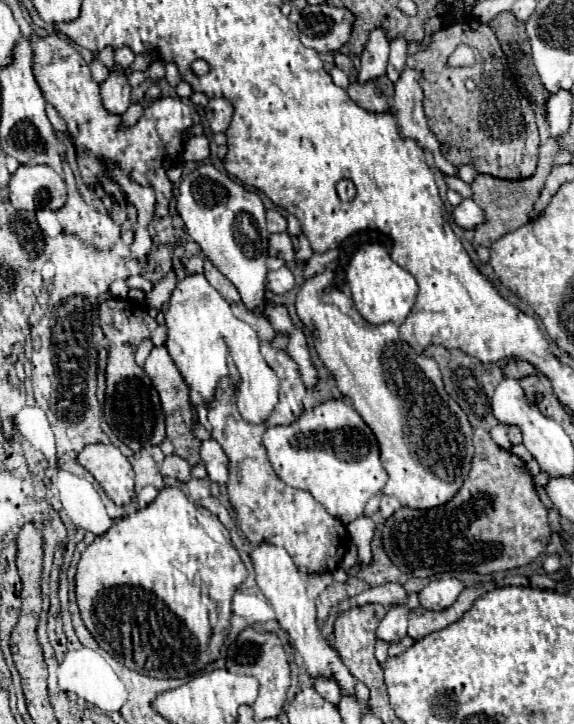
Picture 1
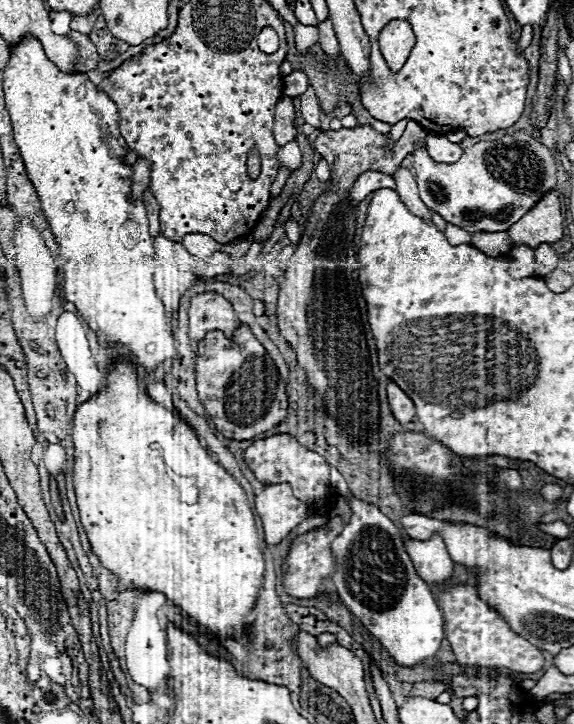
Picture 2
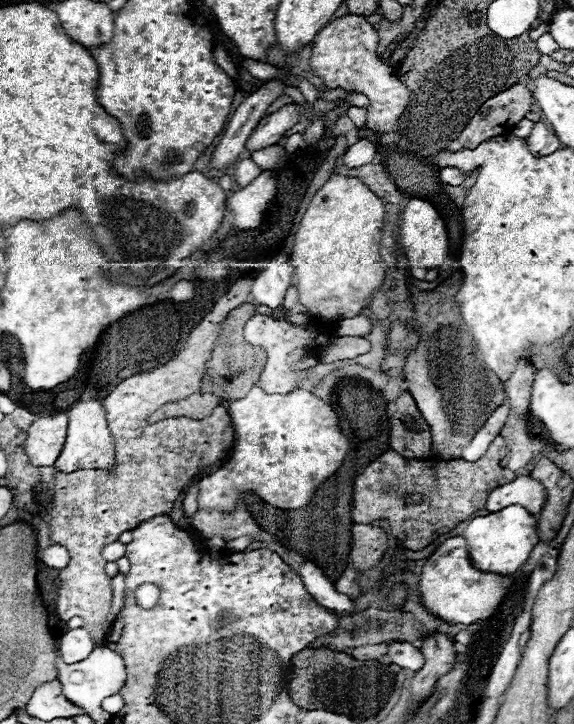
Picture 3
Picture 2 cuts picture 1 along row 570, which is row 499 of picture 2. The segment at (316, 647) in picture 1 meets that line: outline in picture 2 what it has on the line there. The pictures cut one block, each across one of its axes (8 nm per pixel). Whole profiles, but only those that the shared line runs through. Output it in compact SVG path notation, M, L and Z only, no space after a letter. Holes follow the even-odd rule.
M270 484L256 496L256 512L262 520L266 544L278 544L292 528L306 520L314 508L308 508L302 500L294 498L290 484Z

